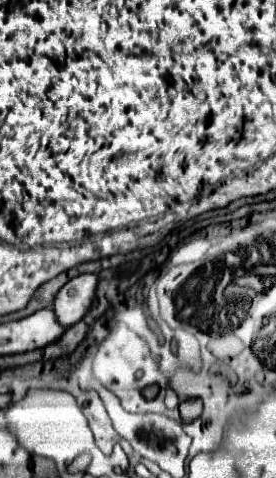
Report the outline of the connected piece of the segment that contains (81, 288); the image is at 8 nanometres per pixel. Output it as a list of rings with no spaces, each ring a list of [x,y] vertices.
[[[83,273],[71,279],[53,301],[53,311],[65,327],[79,323],[93,305],[99,277],[95,273]]]

